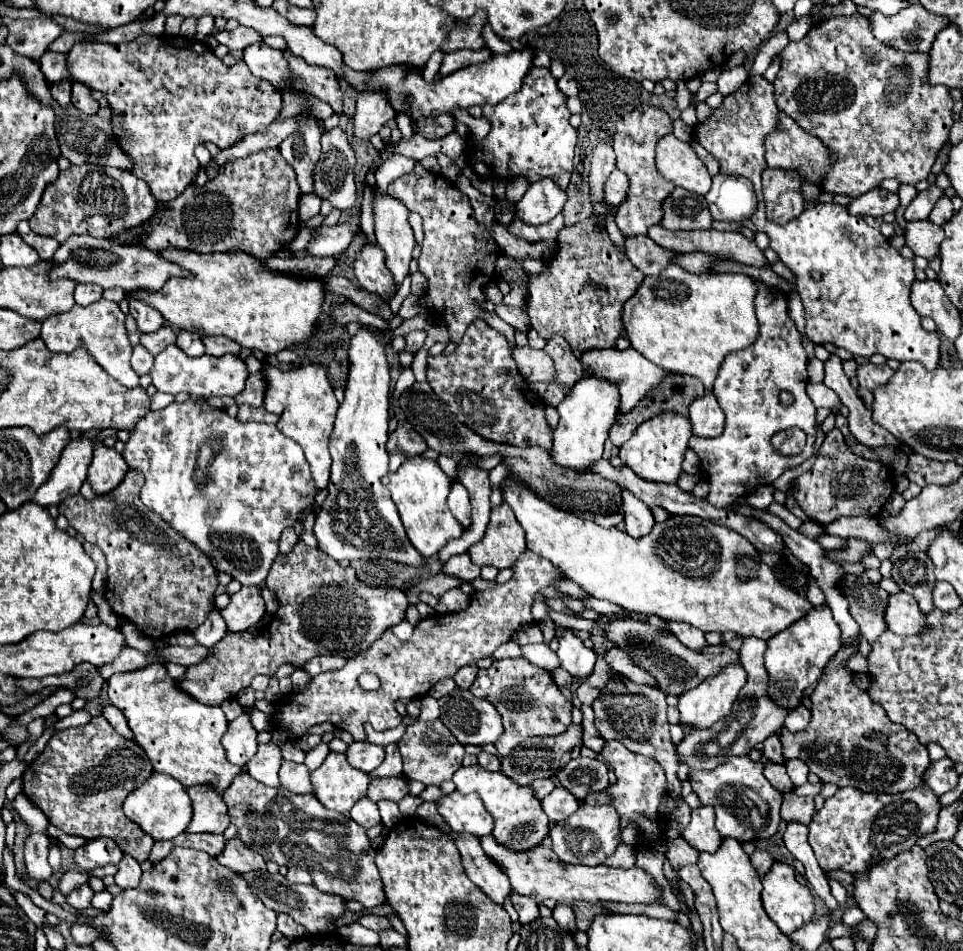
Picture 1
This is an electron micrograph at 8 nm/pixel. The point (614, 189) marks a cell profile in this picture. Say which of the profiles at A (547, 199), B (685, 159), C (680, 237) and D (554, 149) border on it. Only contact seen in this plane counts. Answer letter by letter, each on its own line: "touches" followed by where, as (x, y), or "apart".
A: apart
B: apart
C: apart
D: apart

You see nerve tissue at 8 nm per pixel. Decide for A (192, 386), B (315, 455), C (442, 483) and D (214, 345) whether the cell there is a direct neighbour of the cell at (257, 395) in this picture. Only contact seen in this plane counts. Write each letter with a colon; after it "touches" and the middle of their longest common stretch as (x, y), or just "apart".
A: touches (244, 387)
B: touches (266, 386)
C: apart
D: apart

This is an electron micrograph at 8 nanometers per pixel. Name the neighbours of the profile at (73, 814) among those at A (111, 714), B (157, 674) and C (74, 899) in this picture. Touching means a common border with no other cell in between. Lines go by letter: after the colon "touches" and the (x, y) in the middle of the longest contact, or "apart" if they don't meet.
A: touches (114, 728)
B: touches (145, 753)
C: apart

